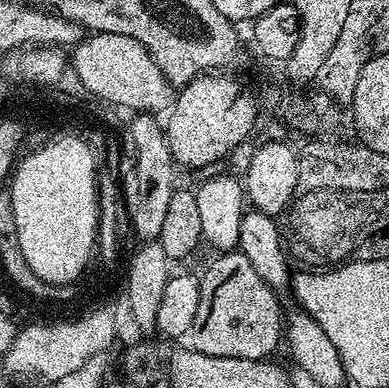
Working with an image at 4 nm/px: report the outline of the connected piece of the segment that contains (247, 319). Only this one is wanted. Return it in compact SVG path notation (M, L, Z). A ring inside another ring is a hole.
M226 251L218 257L206 269L206 274L201 274L200 277L200 308L196 311L196 323L190 328L188 337L192 342L192 348L197 353L204 355L212 355L213 357L223 357L224 359L252 359L253 361L265 361L271 356L273 351L284 337L284 312L278 307L278 299L274 295L275 288L264 283L264 279L260 279L260 275L252 267L252 263L248 263L248 259L241 253L241 251Z

